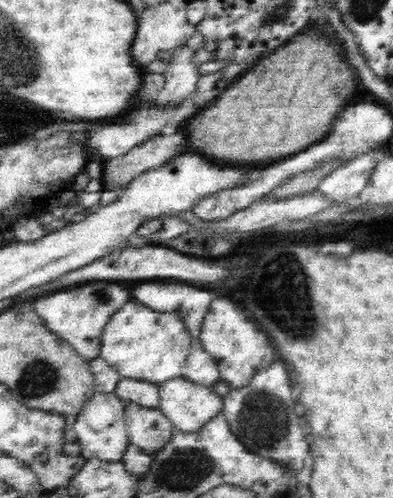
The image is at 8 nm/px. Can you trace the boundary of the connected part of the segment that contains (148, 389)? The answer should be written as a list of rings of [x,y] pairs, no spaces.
[[[122,377],[115,388],[123,398],[132,399],[145,407],[160,409],[160,384],[130,377]]]

